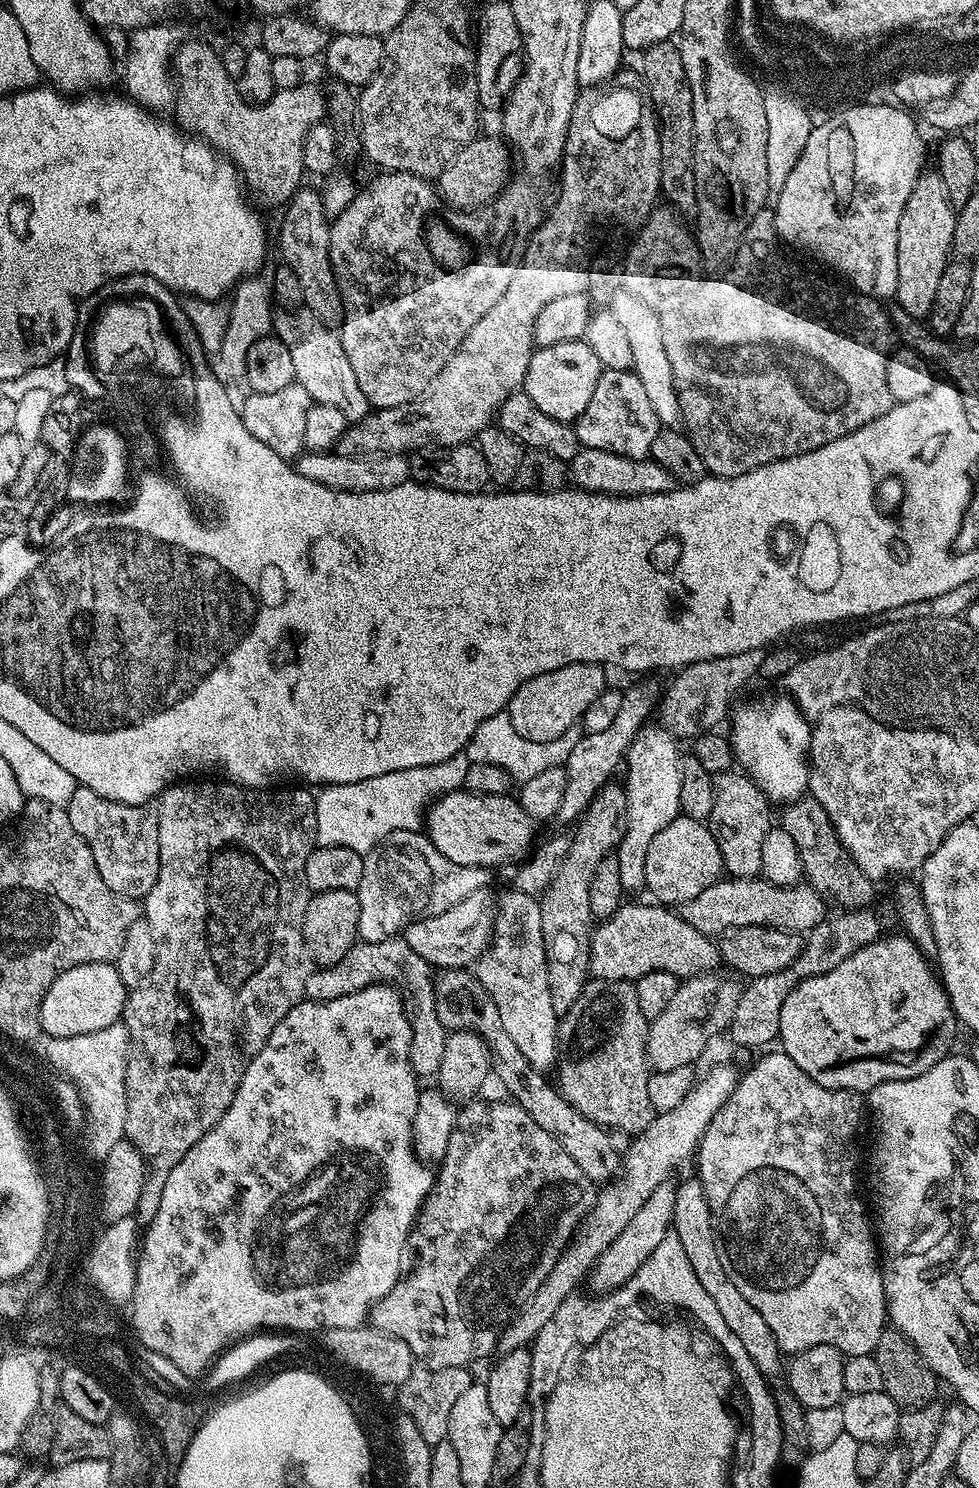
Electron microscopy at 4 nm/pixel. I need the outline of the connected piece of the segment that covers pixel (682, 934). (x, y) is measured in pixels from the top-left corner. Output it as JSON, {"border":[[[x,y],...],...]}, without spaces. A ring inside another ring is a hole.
{"border":[[[625,902],[608,920],[599,921],[593,931],[590,942],[590,962],[588,971],[593,977],[602,980],[627,980],[635,982],[642,974],[650,974],[654,970],[666,970],[670,974],[687,978],[699,976],[702,972],[711,972],[721,967],[719,947],[709,937],[703,936],[694,926],[683,920],[671,907],[659,903],[631,904]]]}

